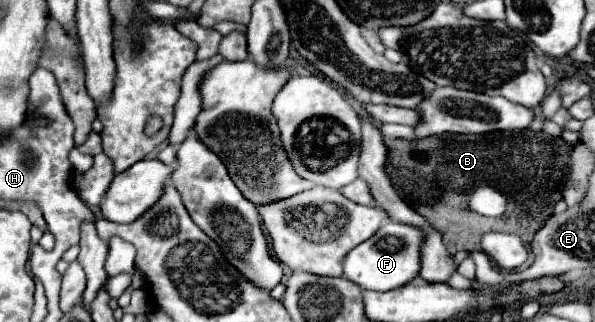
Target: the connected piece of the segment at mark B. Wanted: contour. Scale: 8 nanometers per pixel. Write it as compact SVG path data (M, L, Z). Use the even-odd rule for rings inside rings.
M501 131L501 133L485 133L485 135L433 135L419 141L405 141L405 139L385 139L385 145L389 149L389 157L385 163L387 175L391 175L391 181L401 195L415 211L441 231L443 243L451 255L457 251L479 251L479 241L489 231L505 231L515 233L523 239L525 245L531 243L533 235L543 227L545 219L553 213L555 201L561 197L561 183L565 183L565 159L569 159L569 151L573 145L565 143L559 137L549 137L541 131ZM469 183L477 185L489 185L497 187L507 197L507 213L499 219L485 219L475 213L471 213L465 203L447 201L445 207L441 207L441 195L445 193L461 193L467 195Z

